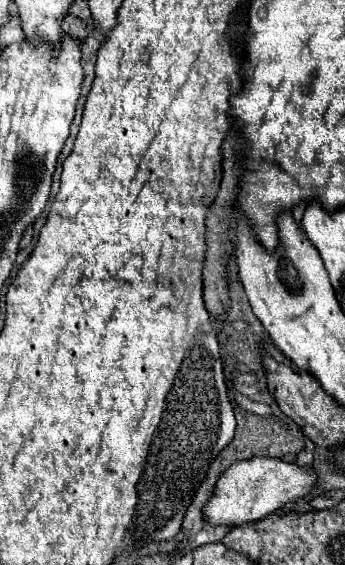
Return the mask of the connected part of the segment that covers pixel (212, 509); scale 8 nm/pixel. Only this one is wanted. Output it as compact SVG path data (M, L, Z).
M252 458L232 464L216 482L214 496L204 508L206 520L212 524L250 524L280 510L286 502L298 502L316 488L316 472L308 466L284 462L280 458Z

